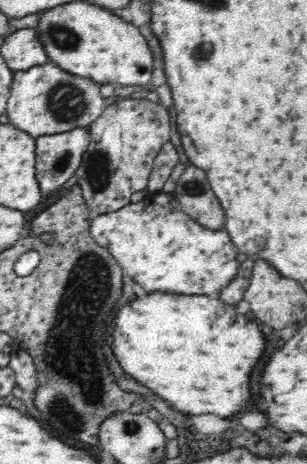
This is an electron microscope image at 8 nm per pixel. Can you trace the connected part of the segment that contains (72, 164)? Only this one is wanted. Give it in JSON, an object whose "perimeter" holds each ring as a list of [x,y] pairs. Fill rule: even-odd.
{"perimeter":[[[86,129],[43,135],[36,141],[36,177],[43,196],[60,189],[75,175],[88,146]]]}

